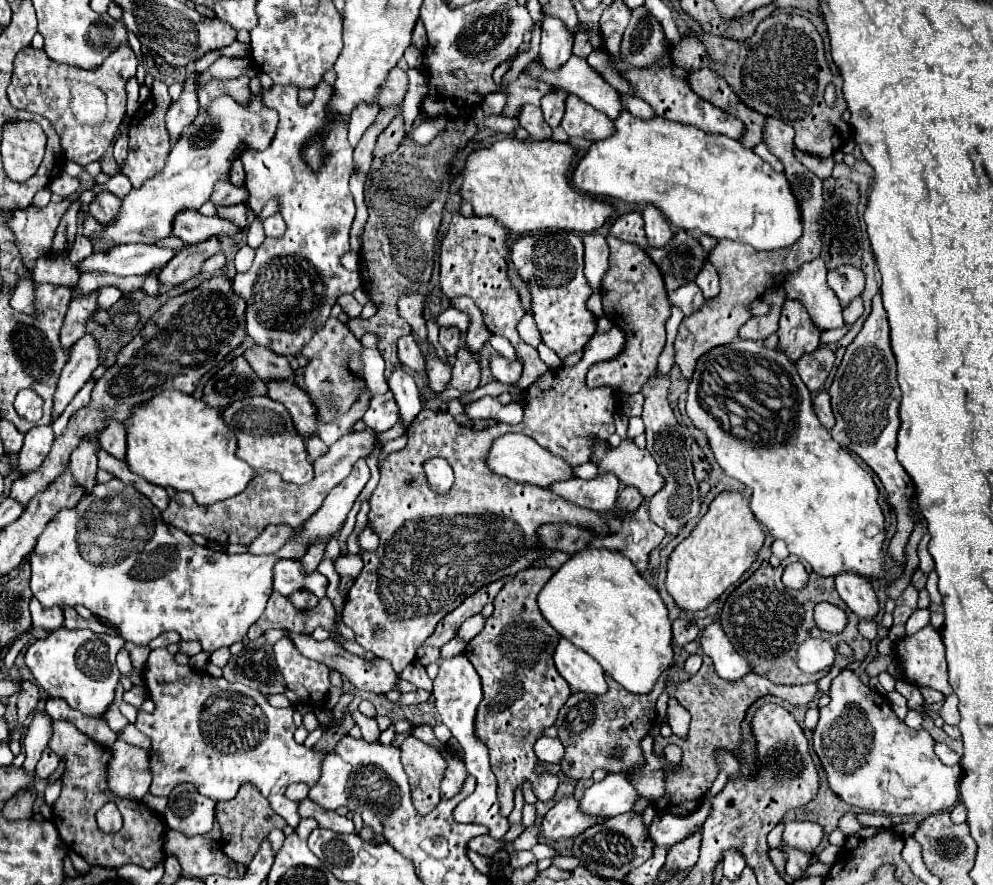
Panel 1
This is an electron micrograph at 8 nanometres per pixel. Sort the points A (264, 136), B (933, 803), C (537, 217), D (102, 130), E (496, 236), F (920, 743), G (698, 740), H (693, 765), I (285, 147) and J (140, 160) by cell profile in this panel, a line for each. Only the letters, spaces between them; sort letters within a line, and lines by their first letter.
A
B F
C
D
E
G H
I
J

